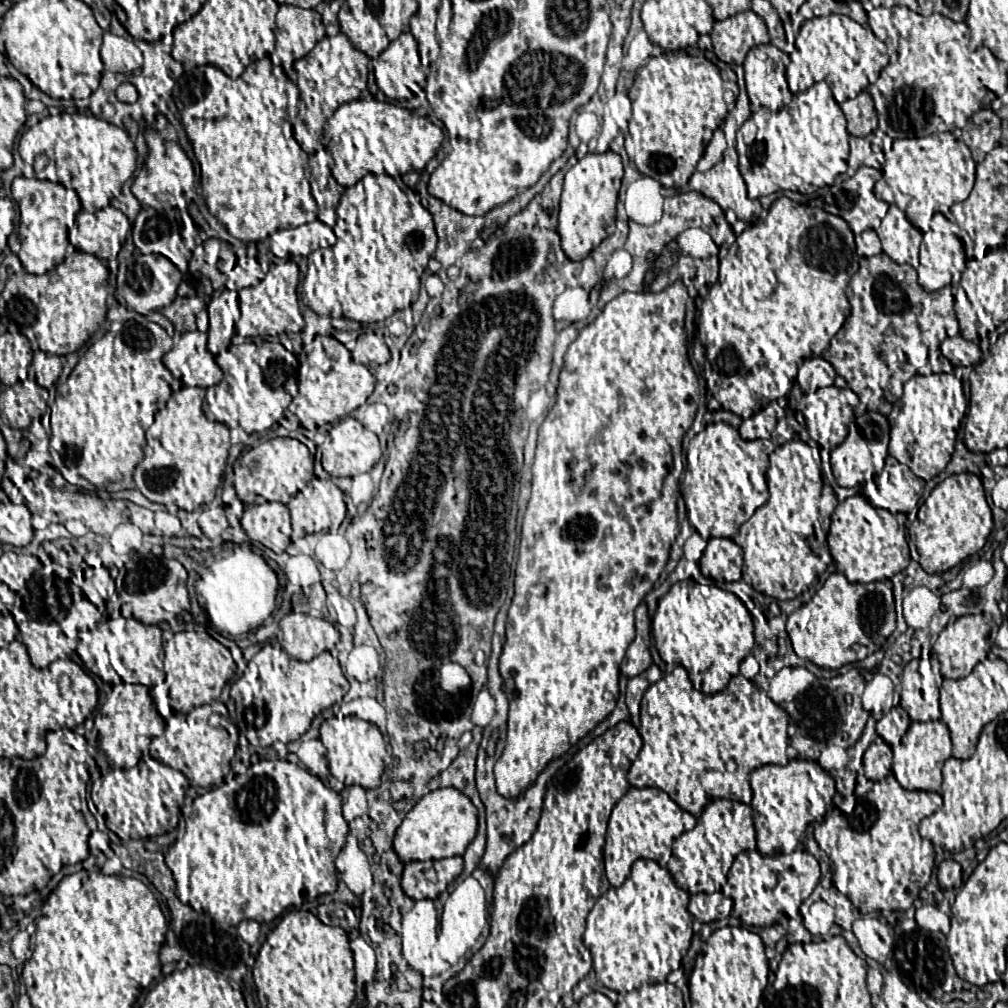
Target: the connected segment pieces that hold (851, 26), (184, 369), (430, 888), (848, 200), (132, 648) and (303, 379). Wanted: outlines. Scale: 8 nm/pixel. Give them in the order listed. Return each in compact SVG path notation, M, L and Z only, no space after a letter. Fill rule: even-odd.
M840 14L806 20L796 36L796 48L802 60L808 64L812 78L816 82L824 80L830 86L838 104L848 98L856 98L862 90L868 88L868 84L876 82L880 70L889 62L884 42L848 16Z
M198 330L182 334L180 342L162 358L162 362L172 372L172 376L176 380L180 380L183 386L186 384L189 387L210 388L210 386L216 386L222 380L222 370L216 364L210 350L206 348L206 334L202 334Z
M462 856L432 860L428 864L408 862L404 866L402 890L414 900L424 900L424 898L434 900L438 894L446 890L446 886L454 878L458 878L458 874L462 872L462 864L464 864Z
M860 166L852 178L840 184L838 194L834 194L840 216L848 222L854 234L860 234L868 229L876 231L886 216L889 204L884 200L878 200L872 192L876 180L880 178L882 178L880 170Z
M134 618L126 622L128 632L128 648L124 650L124 666L132 670L132 674L126 676L124 682L132 684L144 684L154 686L156 680L164 678L162 672L162 660L164 660L164 648L162 648L162 632L158 626L146 626Z
M332 336L316 338L310 348L312 350L306 350L306 366L302 366L298 374L298 386L302 396L310 404L306 414L318 426L322 426L340 420L350 412L354 412L358 406L362 406L368 400L368 396L374 392L376 378L370 374L366 366L354 364L344 344L340 344Z

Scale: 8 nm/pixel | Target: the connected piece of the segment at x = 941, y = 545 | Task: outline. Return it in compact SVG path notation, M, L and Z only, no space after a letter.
M962 472L948 476L930 492L918 508L917 519L908 527L908 535L918 548L920 566L928 574L940 574L982 550L990 530L992 512L984 496L982 482L978 476Z

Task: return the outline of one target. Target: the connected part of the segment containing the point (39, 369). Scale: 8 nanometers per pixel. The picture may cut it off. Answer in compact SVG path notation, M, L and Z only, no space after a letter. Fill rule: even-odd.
M36 352L28 368L28 378L35 380L42 388L54 386L62 372L62 360L58 356Z

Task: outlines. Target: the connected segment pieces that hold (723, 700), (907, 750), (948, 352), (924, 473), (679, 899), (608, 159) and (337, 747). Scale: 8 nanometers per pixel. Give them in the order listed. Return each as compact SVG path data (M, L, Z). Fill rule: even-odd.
M678 666L672 674L652 684L640 704L640 736L644 746L632 762L628 782L636 788L656 786L678 806L696 818L704 806L716 798L730 798L750 804L750 772L764 764L788 764L786 748L789 716L776 706L766 690L758 688L742 674L718 694L694 690L688 672Z
M942 720L911 721L909 728L900 740L900 744L890 747L893 752L892 771L898 782L902 784L902 788L940 792L942 766L952 756L950 734L948 734L946 724Z
M959 334L947 337L942 342L942 354L952 362L952 366L976 366L982 360L983 352L976 342L964 340Z
M954 374L914 376L904 384L900 406L888 415L890 424L890 456L906 464L918 478L930 480L938 476L954 452L957 431L968 408L963 383Z
M636 860L630 876L620 888L602 894L586 918L584 944L592 954L596 980L616 992L630 992L652 982L664 982L666 974L676 970L692 940L692 918L688 912L688 892L676 886L672 874L654 860Z
M606 150L602 154L588 152L566 172L560 216L558 216L558 234L562 238L562 248L568 258L582 260L592 248L596 248L606 236L608 226L616 216L616 198L622 180L622 160L616 152Z
M332 716L320 726L320 740L324 744L328 768L334 778L338 778L346 786L362 786L362 788L378 788L384 772L384 764L388 758L386 742L378 730L378 726L356 718L356 716Z

